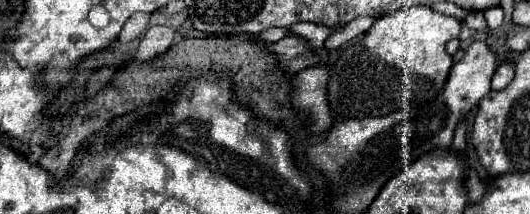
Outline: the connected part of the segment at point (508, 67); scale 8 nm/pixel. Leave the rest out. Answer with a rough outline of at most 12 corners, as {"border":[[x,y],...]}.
{"border":[[502,62],[491,82],[492,90],[504,89],[514,76],[514,65]]}

